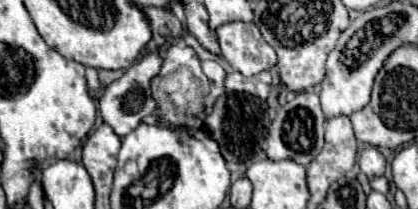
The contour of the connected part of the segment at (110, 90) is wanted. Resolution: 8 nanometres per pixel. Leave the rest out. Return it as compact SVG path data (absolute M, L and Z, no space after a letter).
M152 50L148 52L144 58L140 58L136 64L132 64L118 80L114 80L112 84L108 84L104 88L104 94L100 98L100 116L102 120L112 126L112 130L118 134L118 136L126 136L130 134L140 122L144 116L150 116L154 112L158 112L158 104L156 100L152 98L152 90L150 90L150 82L154 76L158 76L160 72L160 66L162 66L162 56L160 56L160 50Z

